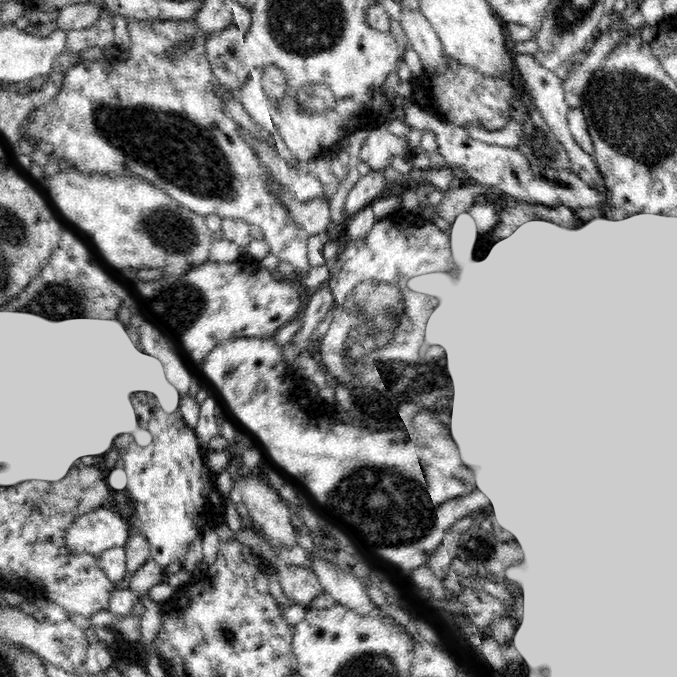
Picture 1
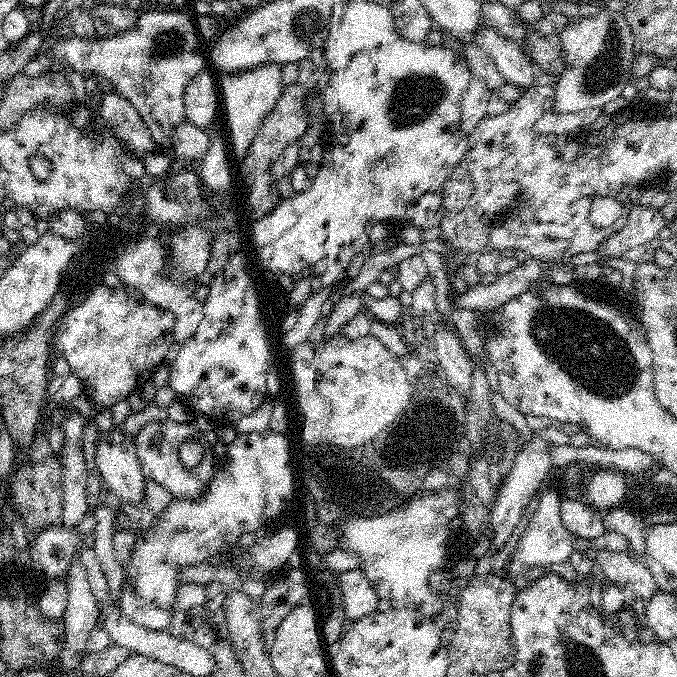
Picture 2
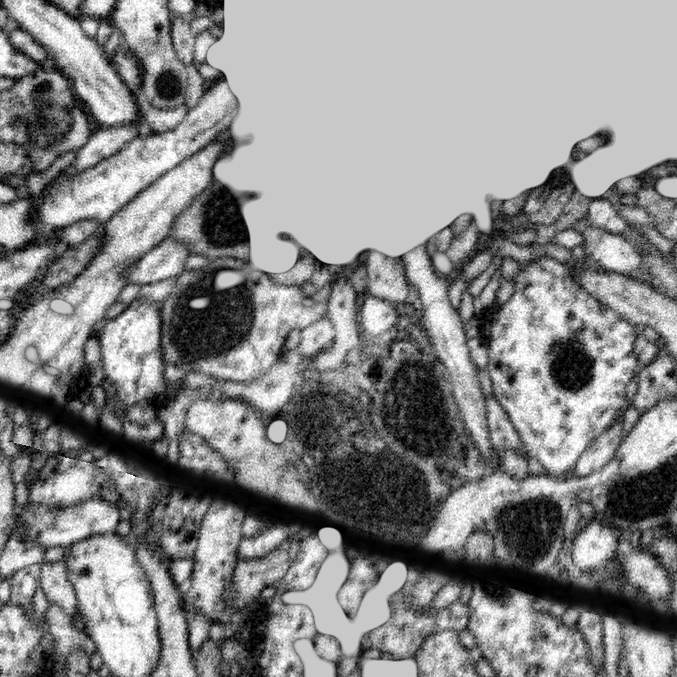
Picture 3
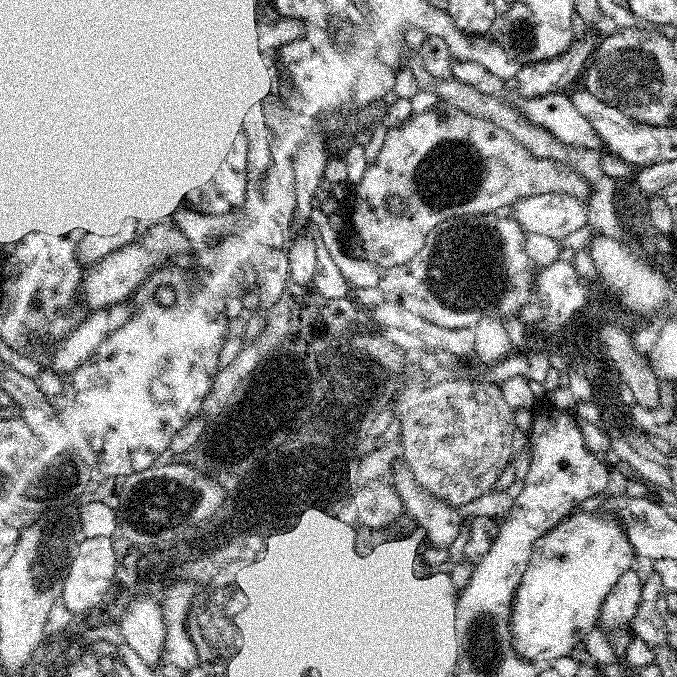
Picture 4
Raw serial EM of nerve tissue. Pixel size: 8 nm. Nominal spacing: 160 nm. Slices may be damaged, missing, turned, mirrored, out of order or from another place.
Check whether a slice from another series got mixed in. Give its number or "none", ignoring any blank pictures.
none

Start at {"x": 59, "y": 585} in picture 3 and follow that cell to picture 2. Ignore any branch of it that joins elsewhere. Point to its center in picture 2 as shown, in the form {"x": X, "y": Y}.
{"x": 139, "y": 610}

